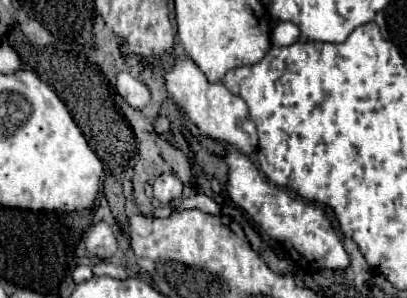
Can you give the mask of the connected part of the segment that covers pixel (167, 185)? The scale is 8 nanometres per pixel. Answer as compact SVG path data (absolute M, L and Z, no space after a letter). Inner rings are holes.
M163 174L163 176L155 178L155 182L153 182L153 196L163 206L171 206L171 204L179 202L181 194L183 194L183 184L173 174Z

